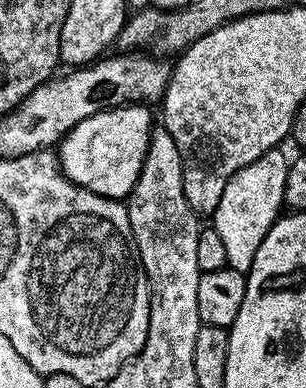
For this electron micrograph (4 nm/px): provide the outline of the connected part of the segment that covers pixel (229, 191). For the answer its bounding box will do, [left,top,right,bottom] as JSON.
[214,147,290,274]

